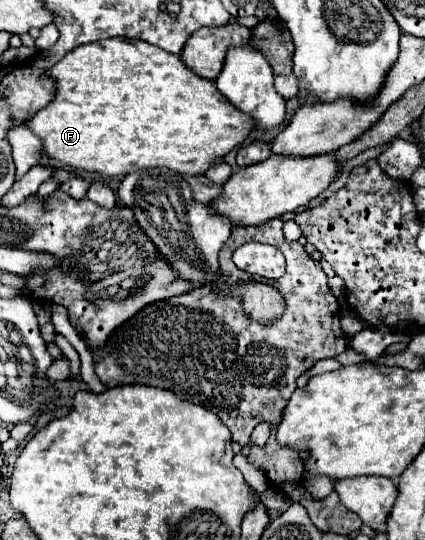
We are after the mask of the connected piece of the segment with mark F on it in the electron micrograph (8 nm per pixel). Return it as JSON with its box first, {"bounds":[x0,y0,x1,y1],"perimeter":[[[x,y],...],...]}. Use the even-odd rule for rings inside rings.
{"bounds":[27,37,251,177],"perimeter":[[[111,37],[103,41],[95,41],[75,47],[71,53],[67,53],[55,67],[51,67],[47,71],[49,79],[55,81],[55,95],[53,101],[39,109],[31,119],[27,119],[27,127],[41,139],[43,143],[43,151],[49,159],[61,163],[61,165],[69,165],[73,169],[85,169],[85,171],[95,171],[101,175],[109,175],[109,177],[117,177],[117,175],[129,175],[133,171],[139,171],[143,167],[167,167],[171,171],[177,171],[181,175],[195,175],[195,173],[205,173],[211,163],[217,157],[227,155],[233,147],[237,147],[249,133],[251,133],[251,121],[247,119],[247,115],[243,115],[241,111],[235,111],[235,107],[231,107],[231,103],[227,103],[227,97],[223,97],[213,81],[207,81],[195,73],[191,73],[183,61],[179,59],[179,55],[167,53],[151,43],[145,41],[129,41],[123,37]]]}

